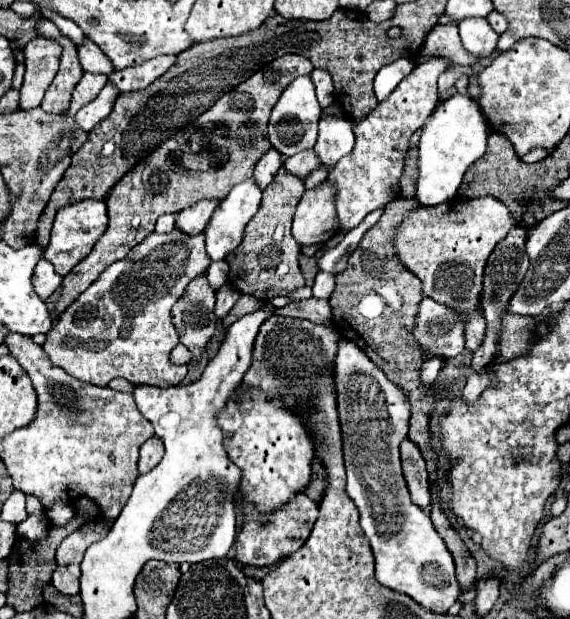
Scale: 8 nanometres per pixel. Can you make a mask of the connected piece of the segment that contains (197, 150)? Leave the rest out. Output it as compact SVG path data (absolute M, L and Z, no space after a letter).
M284 54L272 60L268 66L252 74L234 90L222 94L222 98L192 124L178 130L176 136L158 146L146 160L124 174L106 194L106 206L110 224L104 236L94 244L92 252L72 268L62 280L62 294L54 304L54 316L60 316L78 294L82 294L104 268L122 260L130 248L142 242L152 230L160 214L180 212L206 198L224 198L230 188L244 178L250 178L256 162L272 146L268 142L268 118L270 110L280 98L282 90L298 76L310 74L312 62L298 54Z

